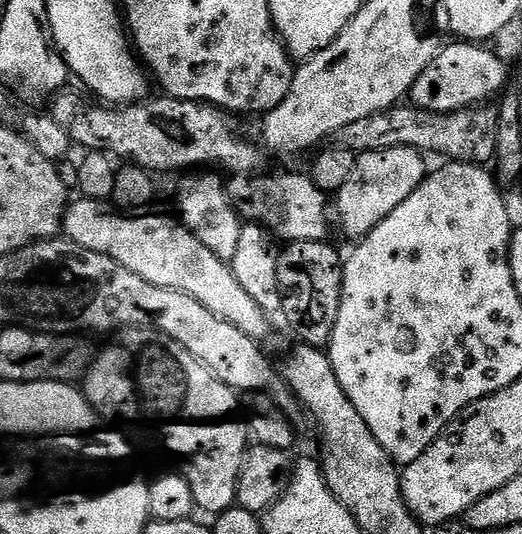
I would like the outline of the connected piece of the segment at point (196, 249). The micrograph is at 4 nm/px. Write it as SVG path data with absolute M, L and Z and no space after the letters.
M81 197L79 201L73 201L64 211L62 234L67 241L118 260L126 268L138 272L138 276L150 280L150 284L194 296L194 300L206 304L214 316L222 316L222 320L242 328L242 332L256 342L263 343L264 338L271 336L269 315L256 303L254 296L238 284L231 265L202 244L185 225L168 218L144 218L148 216L129 216L115 209L107 210L104 207L107 205L100 200Z

